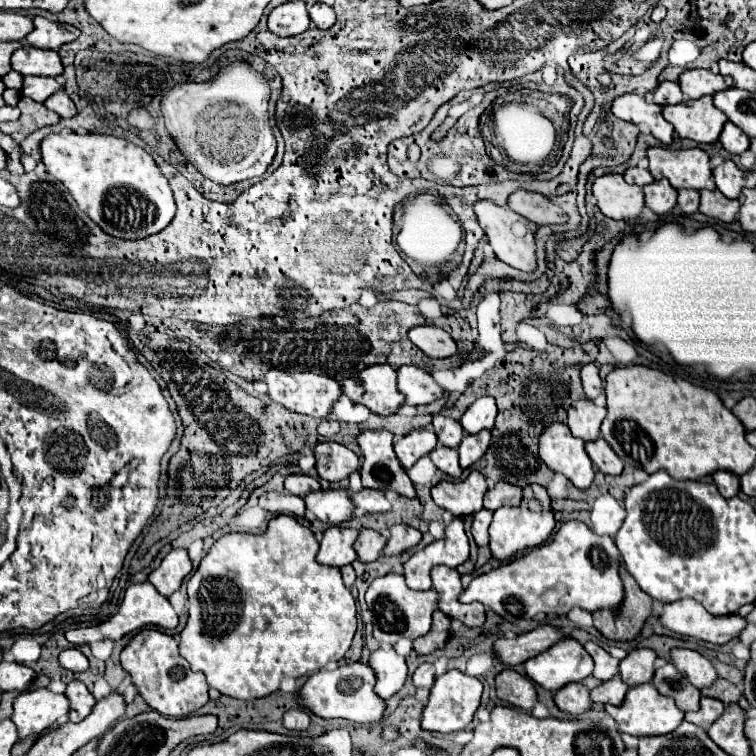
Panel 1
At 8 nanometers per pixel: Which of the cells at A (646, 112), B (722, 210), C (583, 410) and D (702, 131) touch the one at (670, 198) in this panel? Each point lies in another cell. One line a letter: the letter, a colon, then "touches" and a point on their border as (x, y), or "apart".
A: apart
B: apart
C: apart
D: apart

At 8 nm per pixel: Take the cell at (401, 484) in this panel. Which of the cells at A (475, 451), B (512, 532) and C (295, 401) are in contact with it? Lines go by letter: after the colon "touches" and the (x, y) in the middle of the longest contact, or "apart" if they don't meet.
A: apart
B: apart
C: apart

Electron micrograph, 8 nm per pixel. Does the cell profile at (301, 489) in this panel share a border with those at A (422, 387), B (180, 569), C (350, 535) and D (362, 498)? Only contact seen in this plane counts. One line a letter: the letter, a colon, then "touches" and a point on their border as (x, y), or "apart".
A: apart
B: apart
C: apart
D: apart

